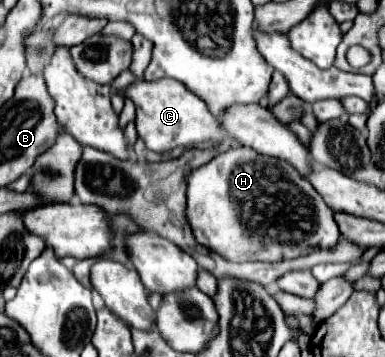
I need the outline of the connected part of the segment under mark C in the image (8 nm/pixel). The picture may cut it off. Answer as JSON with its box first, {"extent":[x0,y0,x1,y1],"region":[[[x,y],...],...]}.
{"extent":[119,79,227,153],"region":[[[173,79],[161,81],[137,81],[119,93],[123,99],[135,103],[135,127],[139,137],[145,141],[147,149],[163,153],[173,147],[195,147],[199,143],[221,143],[227,133],[221,129],[217,117],[209,113],[207,105],[185,85]]]}

